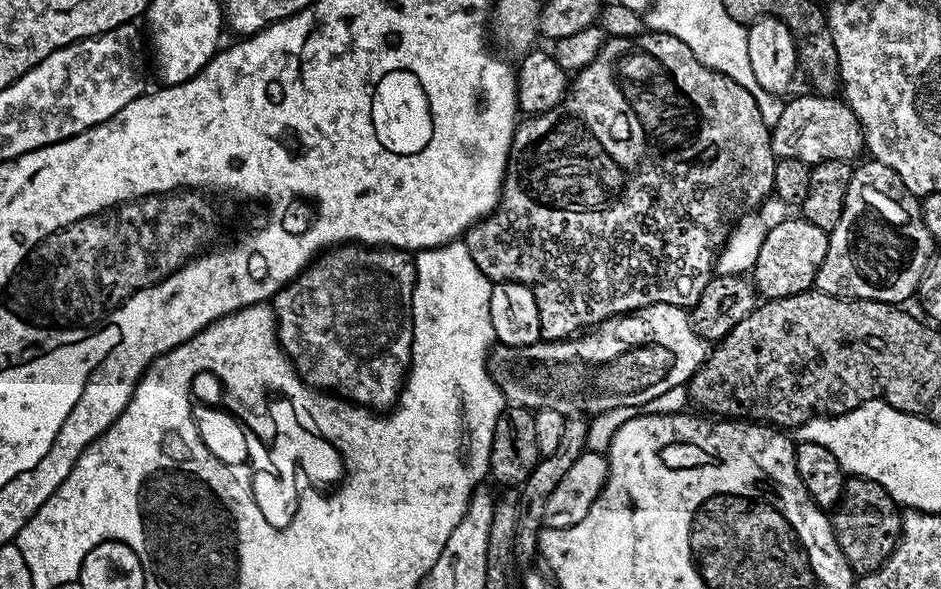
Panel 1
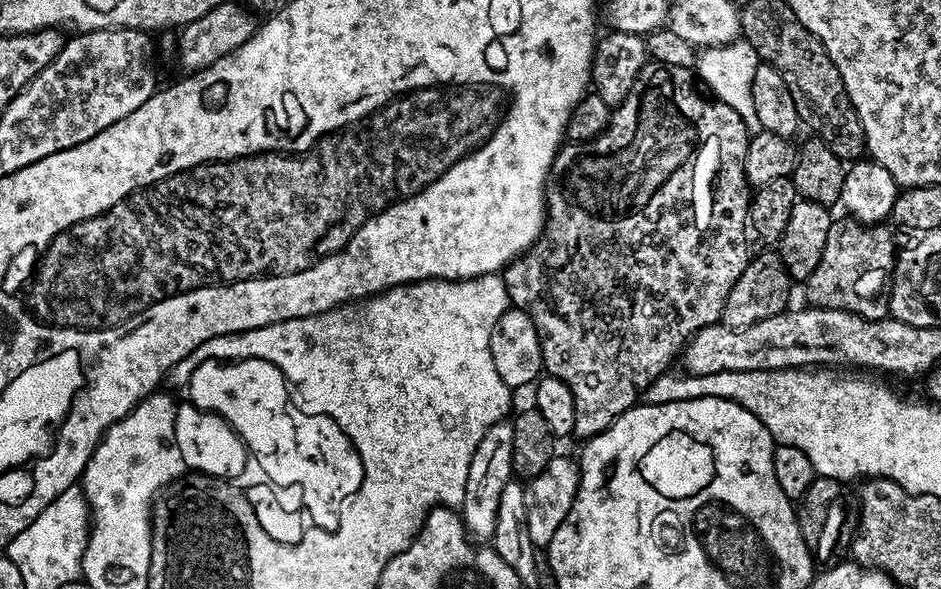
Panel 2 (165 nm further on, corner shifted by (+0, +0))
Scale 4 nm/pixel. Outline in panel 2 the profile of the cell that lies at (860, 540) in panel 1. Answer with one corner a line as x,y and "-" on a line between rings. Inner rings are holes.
817,476
799,505
798,519
802,538
817,565
838,564
849,555
858,523
858,496
853,489
851,492
848,488
851,487
845,481

